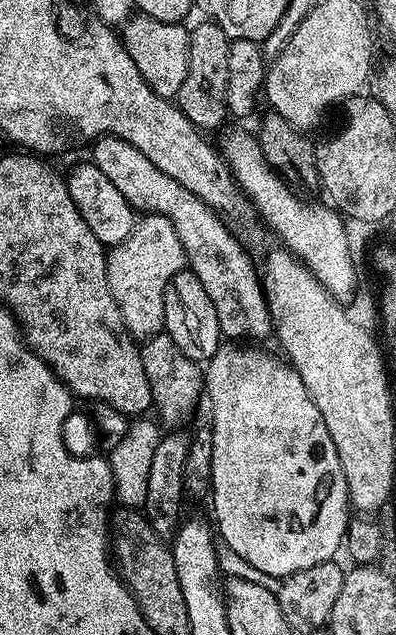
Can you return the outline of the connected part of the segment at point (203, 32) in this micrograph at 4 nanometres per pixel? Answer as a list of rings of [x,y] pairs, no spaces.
[[[209,19],[199,20],[198,26],[190,29],[188,47],[188,76],[180,87],[176,104],[182,114],[198,129],[218,129],[222,120],[227,120],[226,92],[228,91],[228,47],[230,38],[224,35],[219,25]]]

